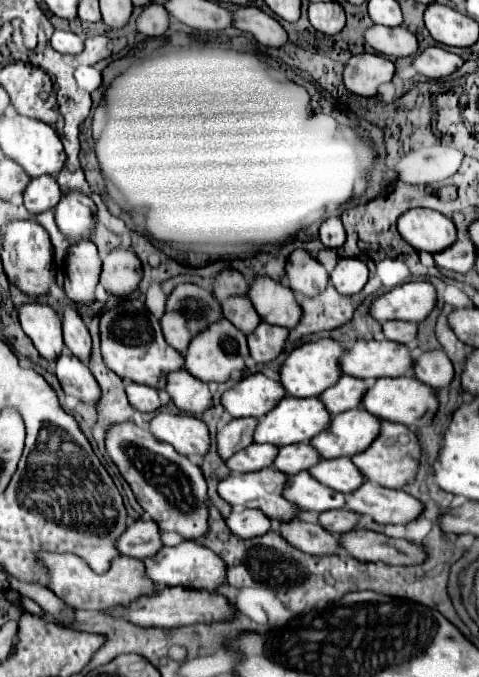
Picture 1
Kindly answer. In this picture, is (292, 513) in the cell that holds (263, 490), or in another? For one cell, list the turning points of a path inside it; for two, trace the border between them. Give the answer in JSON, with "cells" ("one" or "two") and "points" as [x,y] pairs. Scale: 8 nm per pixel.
{"cells":"one","points":[[276,500]]}

